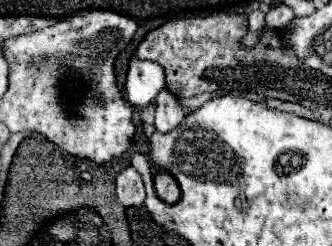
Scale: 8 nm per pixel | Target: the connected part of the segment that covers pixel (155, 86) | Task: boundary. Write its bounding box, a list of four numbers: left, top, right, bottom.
[126,58,164,106]

